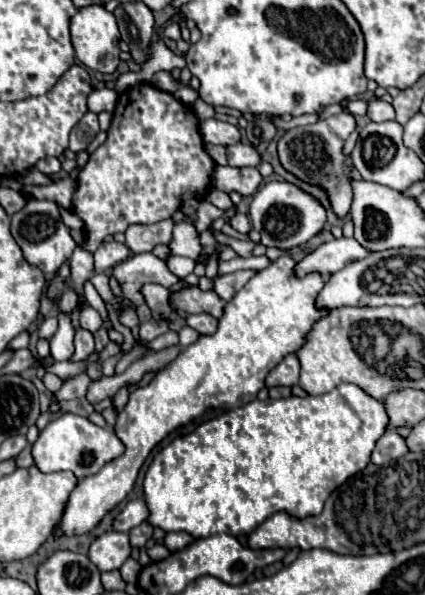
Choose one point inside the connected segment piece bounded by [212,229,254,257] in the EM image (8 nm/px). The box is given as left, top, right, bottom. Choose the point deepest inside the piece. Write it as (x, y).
(243, 247)

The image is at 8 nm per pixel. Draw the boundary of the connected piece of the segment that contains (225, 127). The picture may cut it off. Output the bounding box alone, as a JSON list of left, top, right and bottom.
[200,119,240,147]

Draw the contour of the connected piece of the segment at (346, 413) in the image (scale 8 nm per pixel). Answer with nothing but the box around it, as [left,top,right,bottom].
[144,383,388,539]

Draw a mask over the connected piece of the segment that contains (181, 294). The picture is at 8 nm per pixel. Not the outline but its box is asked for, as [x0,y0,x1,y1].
[172,287,224,319]

